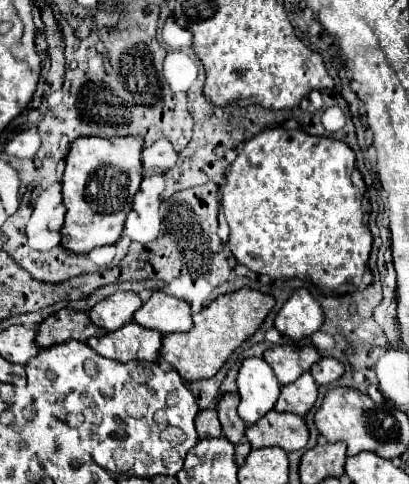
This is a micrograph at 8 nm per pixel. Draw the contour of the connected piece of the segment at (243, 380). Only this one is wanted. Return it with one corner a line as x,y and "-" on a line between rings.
263,358
243,360
237,374
237,392
241,396
239,416
247,424
255,424
275,406
279,390
281,386

